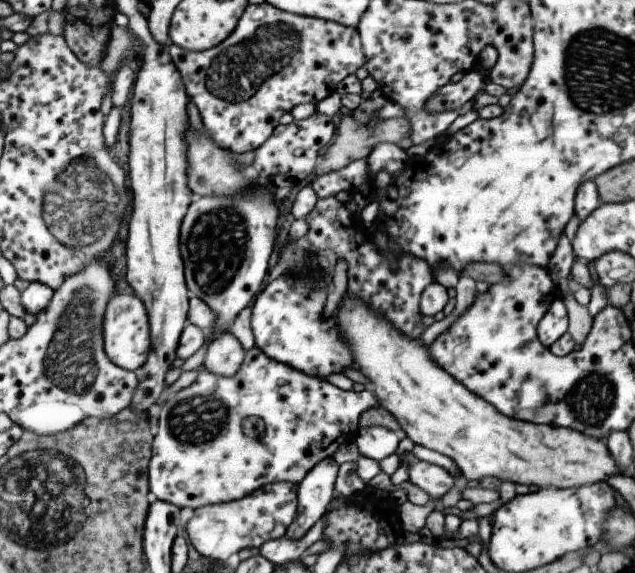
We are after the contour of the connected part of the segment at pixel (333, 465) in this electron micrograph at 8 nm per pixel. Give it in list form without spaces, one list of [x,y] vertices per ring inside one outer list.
[[[333,458],[319,461],[298,483],[297,513],[286,529],[291,539],[301,539],[317,521],[324,517],[331,499],[337,494],[334,488],[339,465]]]

